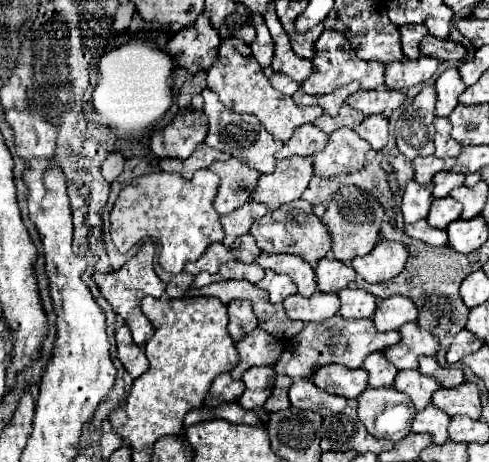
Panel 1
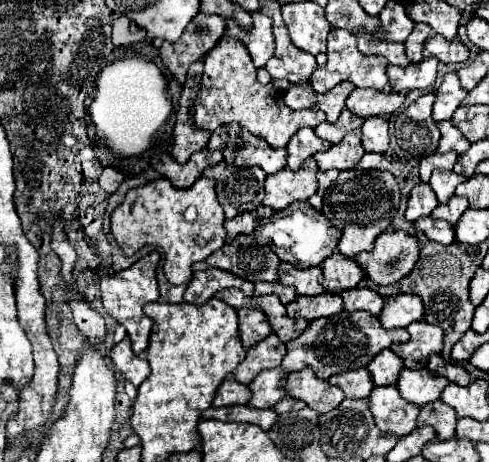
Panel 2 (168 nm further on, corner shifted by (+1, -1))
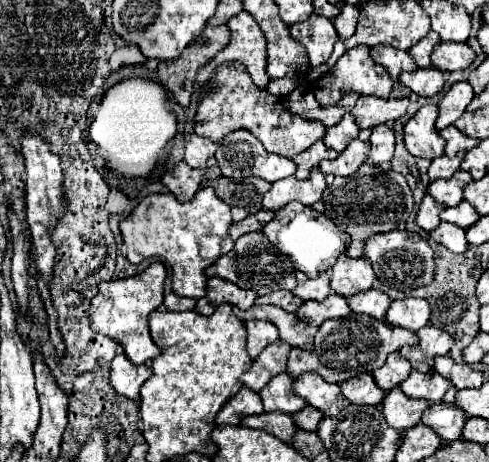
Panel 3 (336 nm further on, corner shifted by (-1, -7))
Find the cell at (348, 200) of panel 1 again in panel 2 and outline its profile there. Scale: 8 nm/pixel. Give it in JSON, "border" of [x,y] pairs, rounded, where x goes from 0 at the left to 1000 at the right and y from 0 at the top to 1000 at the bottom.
{"border":[[[712,366],[695,370],[691,387],[663,418],[663,465],[699,500],[691,539],[703,556],[728,556],[761,539],[765,517],[802,483],[818,448],[818,400],[810,383],[777,366]]]}

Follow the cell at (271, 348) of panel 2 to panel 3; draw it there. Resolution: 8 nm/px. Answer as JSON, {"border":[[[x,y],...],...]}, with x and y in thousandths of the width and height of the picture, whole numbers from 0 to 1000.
{"border":[[[564,738],[556,747],[548,747],[515,786],[515,794],[491,816],[491,829],[515,846],[532,846],[552,816],[585,803],[585,777],[589,777],[593,751],[585,751],[585,742]]]}

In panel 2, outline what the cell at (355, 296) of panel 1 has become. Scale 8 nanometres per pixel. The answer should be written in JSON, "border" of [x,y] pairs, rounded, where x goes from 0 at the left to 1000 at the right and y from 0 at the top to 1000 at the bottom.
{"border":[[[724,621],[699,634],[703,643],[703,665],[708,673],[757,673],[765,682],[777,682],[781,665],[785,665],[785,643],[777,643],[769,630],[753,626],[753,621]]]}

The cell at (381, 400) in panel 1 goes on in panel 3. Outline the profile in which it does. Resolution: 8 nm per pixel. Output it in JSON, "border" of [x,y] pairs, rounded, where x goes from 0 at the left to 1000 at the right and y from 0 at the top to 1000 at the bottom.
{"border":[[[810,838],[781,864],[781,898],[798,924],[830,933],[859,916],[859,903],[875,877],[879,872],[871,872],[871,864],[834,864],[822,842]]]}

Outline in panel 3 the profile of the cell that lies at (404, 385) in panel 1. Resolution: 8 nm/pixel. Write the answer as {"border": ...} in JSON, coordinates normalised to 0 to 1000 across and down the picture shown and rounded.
{"border":[[[843,803],[838,816],[818,833],[818,842],[838,864],[871,864],[879,872],[892,872],[892,868],[904,868],[908,851],[920,842],[920,825],[912,825],[892,803],[879,803],[879,807]]]}

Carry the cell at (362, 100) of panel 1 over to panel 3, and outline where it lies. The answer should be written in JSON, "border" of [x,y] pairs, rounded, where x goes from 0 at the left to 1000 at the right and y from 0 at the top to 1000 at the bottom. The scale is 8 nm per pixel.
{"border":[[[736,210],[720,236],[732,275],[769,275],[777,266],[818,258],[834,236],[834,210],[826,214],[773,214],[773,210]]]}

